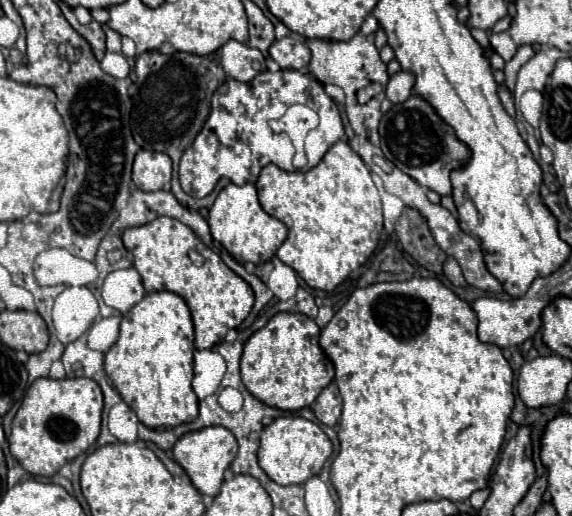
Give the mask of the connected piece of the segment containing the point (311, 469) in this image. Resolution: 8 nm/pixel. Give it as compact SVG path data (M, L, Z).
M296 415L278 417L272 425L264 427L260 435L258 463L266 475L278 485L302 485L312 475L318 475L326 459L332 455L332 443L326 433L312 421L306 421Z

